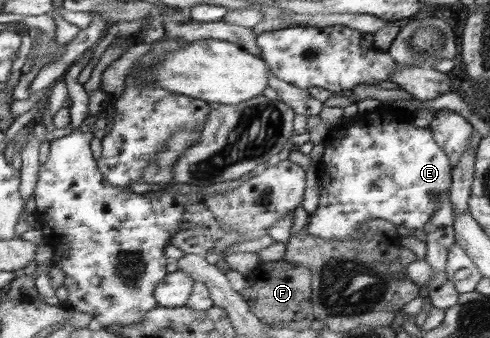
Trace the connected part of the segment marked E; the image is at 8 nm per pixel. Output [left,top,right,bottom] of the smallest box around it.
[306,112,452,240]

